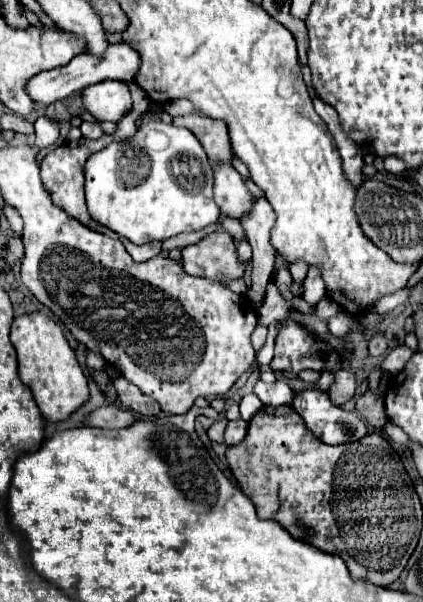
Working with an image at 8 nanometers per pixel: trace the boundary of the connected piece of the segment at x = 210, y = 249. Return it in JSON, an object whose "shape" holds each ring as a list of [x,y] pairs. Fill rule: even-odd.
{"shape":[[[215,231],[195,245],[183,249],[183,267],[189,275],[205,279],[241,279],[245,263],[237,257],[233,237]]]}

